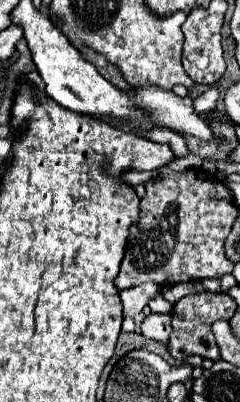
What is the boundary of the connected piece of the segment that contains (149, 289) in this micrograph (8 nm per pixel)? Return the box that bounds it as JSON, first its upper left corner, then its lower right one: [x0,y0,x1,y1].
[120,282,162,316]

